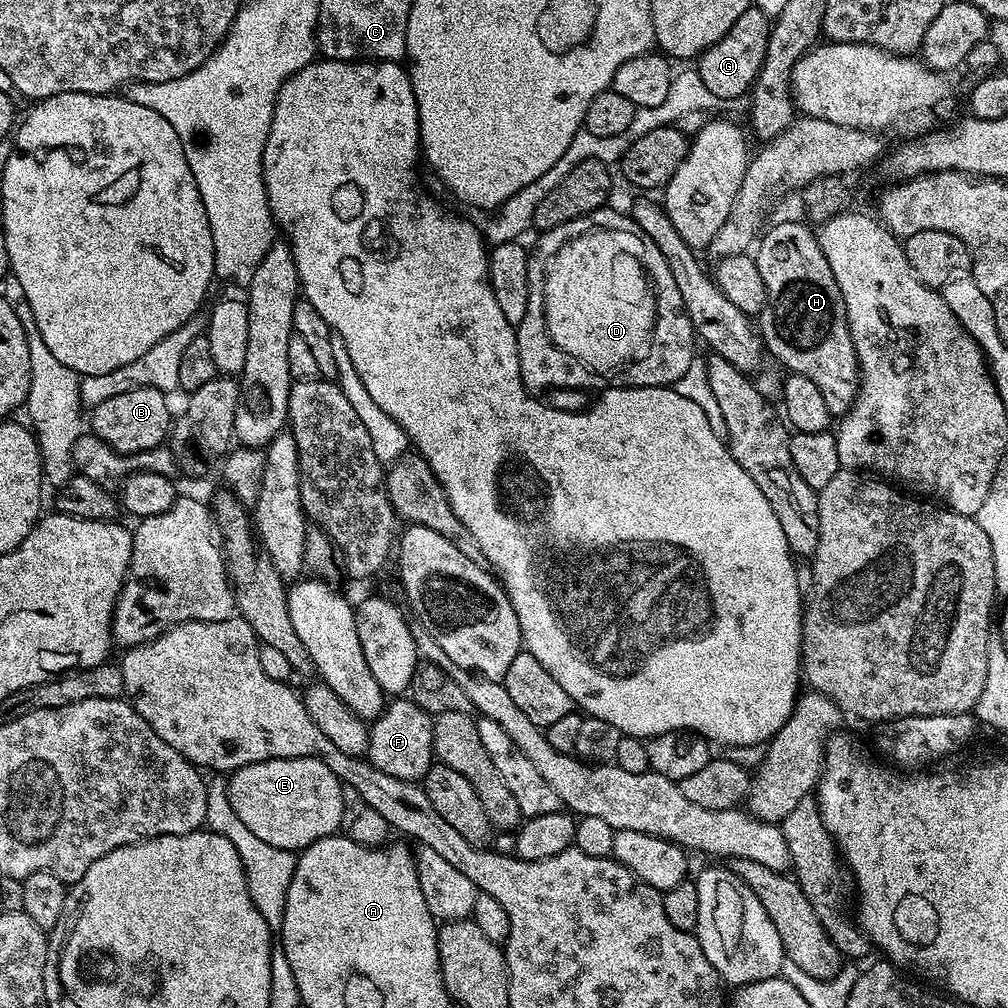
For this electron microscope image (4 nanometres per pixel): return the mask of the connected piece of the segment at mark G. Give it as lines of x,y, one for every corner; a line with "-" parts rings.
750,7
721,40
714,42
714,46
699,56
696,72
712,93
718,94
720,101
736,100
739,96
747,97
751,93
766,58
769,31
769,17
764,15
761,8

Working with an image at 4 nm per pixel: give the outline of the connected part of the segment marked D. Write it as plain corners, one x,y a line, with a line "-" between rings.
596,232
596,236
586,236
584,242
576,240
576,244
568,244
560,252
560,260
552,264
552,276
542,276
542,315
547,339
597,374
635,361
647,349
656,327
656,294
644,284
646,270
636,264
636,256
628,252
628,244
636,244
636,240
620,236
620,232

